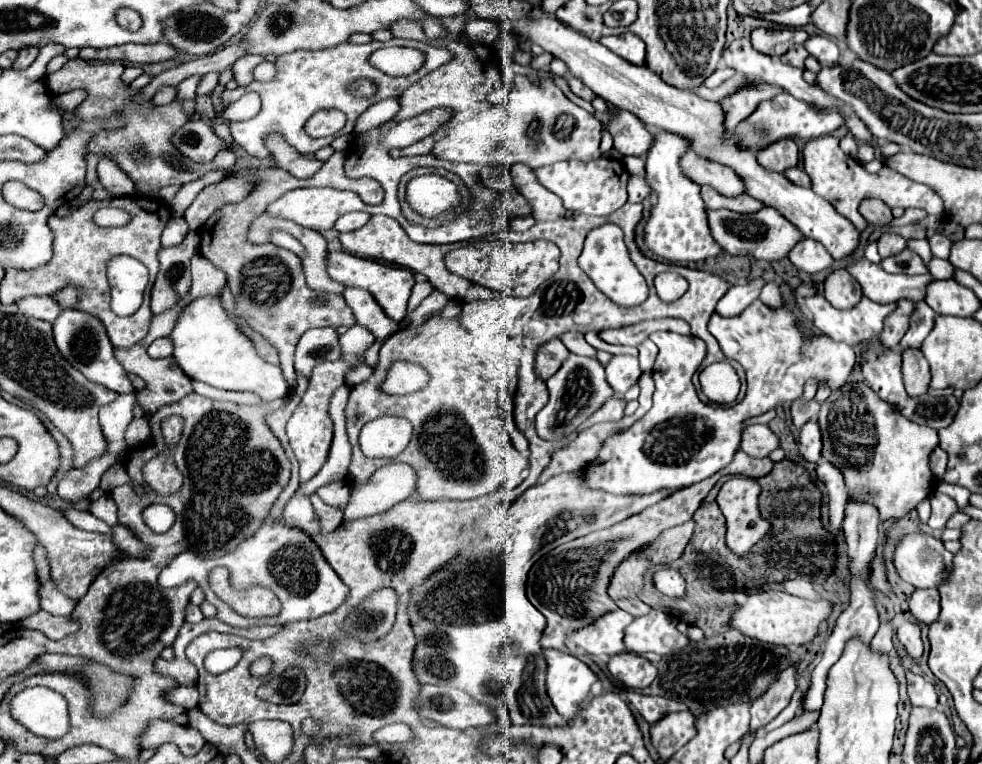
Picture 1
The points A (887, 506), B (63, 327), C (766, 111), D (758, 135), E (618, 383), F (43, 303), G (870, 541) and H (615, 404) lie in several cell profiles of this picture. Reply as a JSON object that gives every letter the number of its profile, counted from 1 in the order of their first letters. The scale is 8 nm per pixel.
{"A":1,"B":2,"C":3,"D":3,"E":4,"F":5,"G":6,"H":7}

